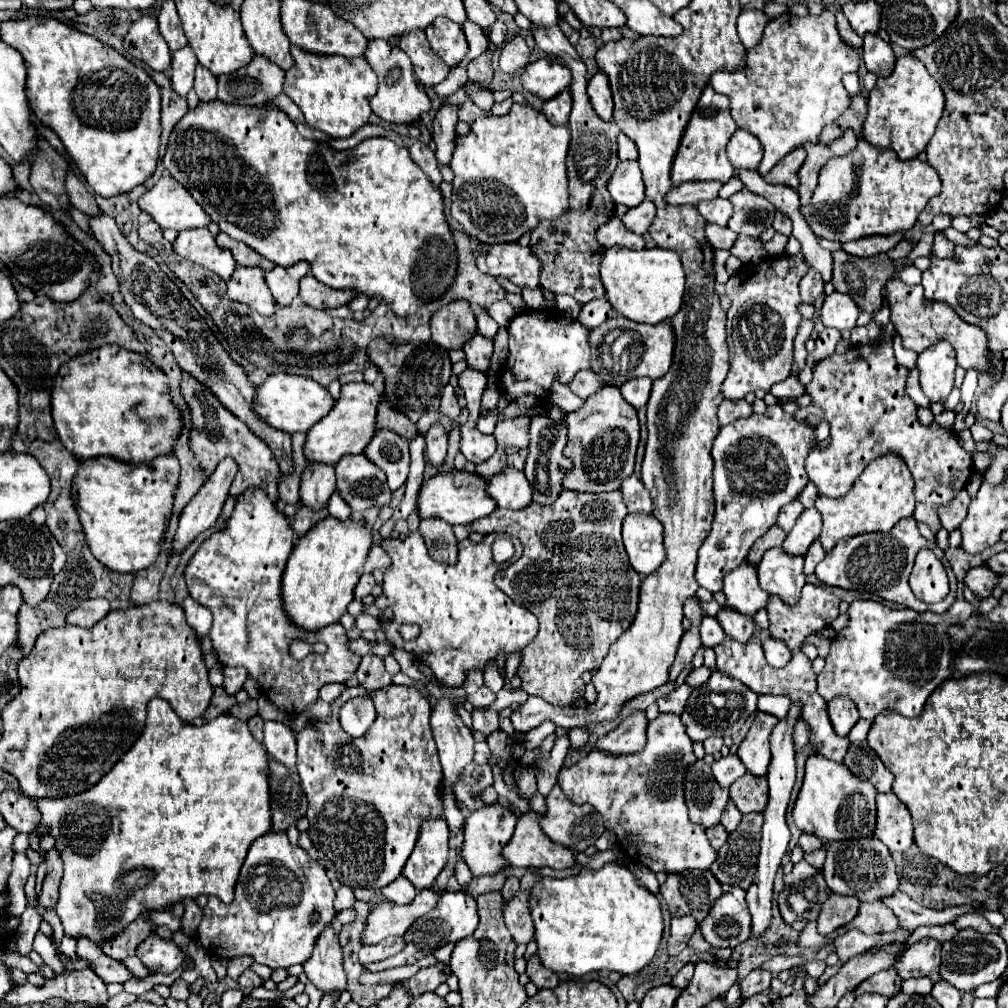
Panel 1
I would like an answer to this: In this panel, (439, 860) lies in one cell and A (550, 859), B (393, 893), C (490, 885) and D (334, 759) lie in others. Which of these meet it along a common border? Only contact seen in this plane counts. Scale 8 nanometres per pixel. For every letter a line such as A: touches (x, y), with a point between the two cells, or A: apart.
A: apart
B: touches (410, 882)
C: apart
D: touches (417, 840)

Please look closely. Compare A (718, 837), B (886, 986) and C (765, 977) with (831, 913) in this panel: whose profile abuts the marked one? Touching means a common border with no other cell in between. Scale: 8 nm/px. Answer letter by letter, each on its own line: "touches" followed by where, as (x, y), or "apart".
A: apart
B: apart
C: apart

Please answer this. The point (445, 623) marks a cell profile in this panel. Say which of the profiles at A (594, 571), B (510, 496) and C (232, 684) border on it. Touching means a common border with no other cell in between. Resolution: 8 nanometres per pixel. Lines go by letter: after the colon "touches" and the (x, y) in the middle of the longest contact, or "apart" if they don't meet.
A: touches (508, 595)
B: apart
C: apart

